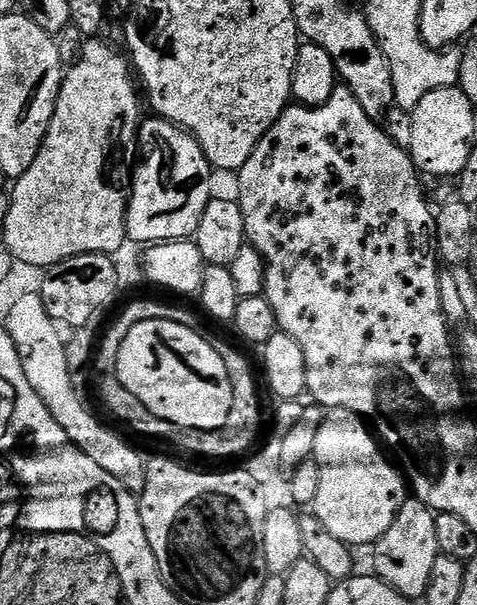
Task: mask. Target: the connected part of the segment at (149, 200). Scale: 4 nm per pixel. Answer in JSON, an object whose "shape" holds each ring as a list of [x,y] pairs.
{"shape":[[[158,117],[144,118],[139,125],[137,156],[139,164],[134,164],[130,172],[131,186],[127,196],[127,238],[133,244],[175,243],[179,239],[190,240],[197,225],[201,225],[201,213],[213,198],[211,191],[211,162],[205,157],[199,142],[187,134],[182,127],[176,127],[167,119]]]}

